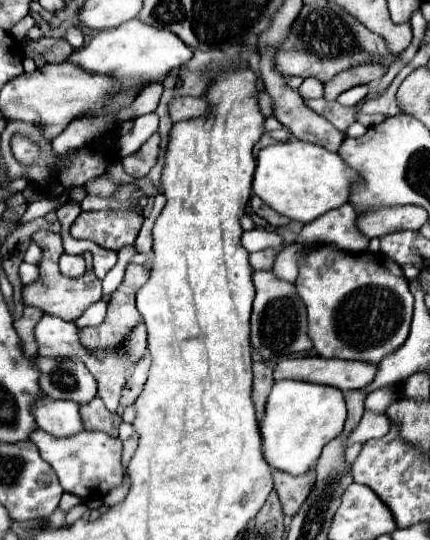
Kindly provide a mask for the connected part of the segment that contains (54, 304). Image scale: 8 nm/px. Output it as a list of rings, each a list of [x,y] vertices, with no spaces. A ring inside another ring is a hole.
[[[40,230],[40,232],[32,234],[32,242],[36,242],[42,248],[43,257],[38,265],[38,279],[34,284],[26,286],[24,292],[22,292],[26,306],[40,308],[42,312],[46,312],[50,316],[60,316],[62,320],[76,320],[76,318],[80,318],[84,314],[84,310],[88,306],[92,306],[92,304],[96,304],[102,299],[102,282],[96,278],[96,274],[92,270],[92,254],[90,252],[84,252],[84,260],[86,260],[84,276],[68,278],[58,268],[58,258],[64,254],[60,234],[54,234],[54,232],[48,232],[48,230]]]

